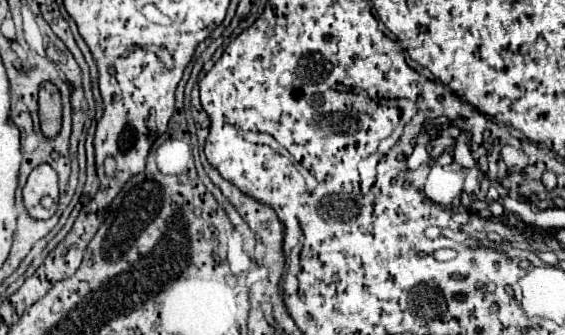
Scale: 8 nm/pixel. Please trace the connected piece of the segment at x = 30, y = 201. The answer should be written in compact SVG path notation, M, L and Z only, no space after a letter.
M47 163L37 165L29 173L27 183L23 187L23 203L31 217L47 219L55 213L55 207L45 207L41 203L41 197L45 197L45 195L49 195L53 199L53 203L57 203L57 197L59 197L57 195L57 173Z

